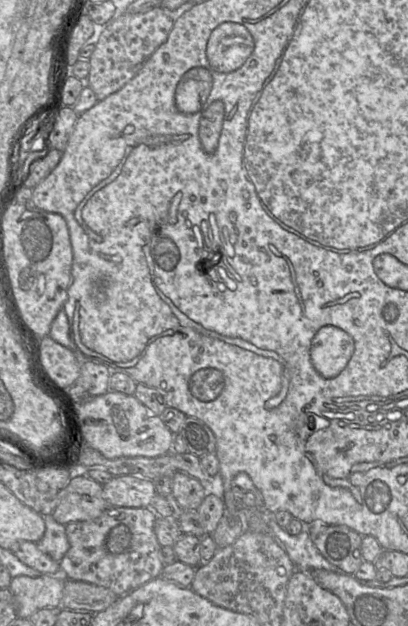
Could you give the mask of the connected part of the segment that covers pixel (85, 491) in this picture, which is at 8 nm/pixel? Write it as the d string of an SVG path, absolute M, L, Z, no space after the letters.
M75 471L65 488L59 491L59 504L52 513L56 522L66 525L70 522L86 521L98 518L109 508L103 498L103 484L87 477L82 471Z

